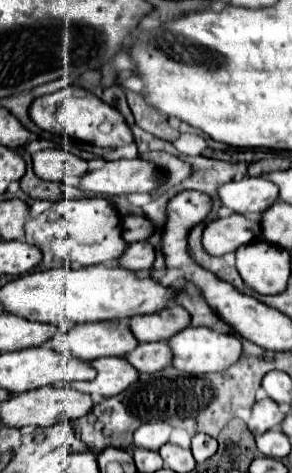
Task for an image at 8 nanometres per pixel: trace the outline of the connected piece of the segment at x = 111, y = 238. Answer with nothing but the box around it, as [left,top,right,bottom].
[25,197,127,265]

